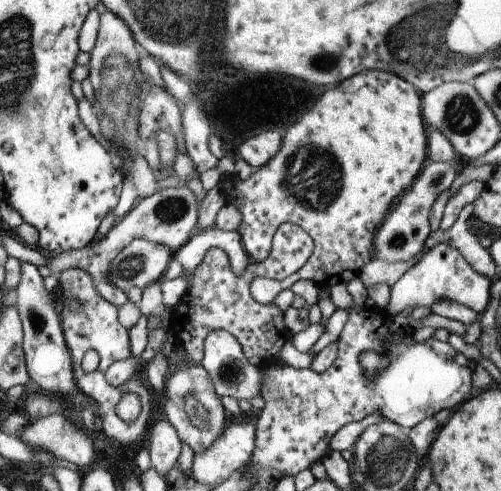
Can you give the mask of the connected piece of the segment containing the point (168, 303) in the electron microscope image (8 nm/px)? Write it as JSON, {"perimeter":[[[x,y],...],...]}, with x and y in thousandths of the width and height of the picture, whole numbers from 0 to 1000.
{"perimeter":[[[431,464],[411,468],[411,473],[395,477],[395,481],[387,481],[371,501],[363,501],[363,505],[351,513],[351,530],[355,530],[355,538],[367,546],[367,562],[359,562],[359,566],[351,566],[351,570],[323,570],[323,578],[319,578],[319,603],[327,603],[327,623],[323,623],[323,627],[351,631],[351,623],[359,619],[359,611],[367,607],[367,599],[371,599],[375,587],[379,587],[383,562],[391,558],[395,542],[407,534],[411,517],[415,517],[423,505],[443,505],[443,509],[455,517],[455,525],[459,525],[459,542],[463,542],[463,554],[467,554],[471,562],[483,562],[483,558],[491,554],[491,546],[495,546],[495,538],[499,538],[499,525],[495,525],[495,517],[487,513],[487,501],[483,501],[483,489],[479,489],[479,477],[467,473],[467,468],[463,468],[463,473],[443,473],[443,468],[431,468]]]}

